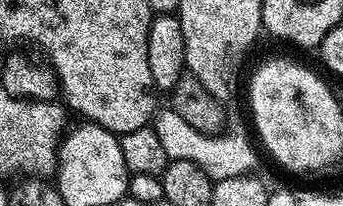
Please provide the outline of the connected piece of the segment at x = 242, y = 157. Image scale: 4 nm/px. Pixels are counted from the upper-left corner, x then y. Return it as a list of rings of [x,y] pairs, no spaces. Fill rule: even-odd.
[[[169,109],[159,110],[152,120],[152,128],[161,144],[168,159],[179,159],[180,161],[192,161],[204,169],[211,179],[227,179],[228,177],[240,177],[249,175],[255,170],[254,162],[258,155],[254,147],[242,135],[226,135],[227,133],[206,134],[200,129],[194,129],[188,125],[188,121],[180,118],[180,113]]]

